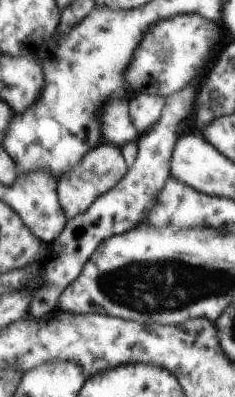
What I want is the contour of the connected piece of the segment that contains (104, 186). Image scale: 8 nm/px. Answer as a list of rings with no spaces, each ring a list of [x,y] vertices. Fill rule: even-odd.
[[[101,142],[97,148],[87,152],[87,156],[79,162],[79,168],[72,168],[61,176],[57,184],[58,201],[62,206],[67,218],[75,218],[78,214],[85,212],[97,198],[111,190],[125,176],[128,164],[124,159],[122,149],[115,144]]]

